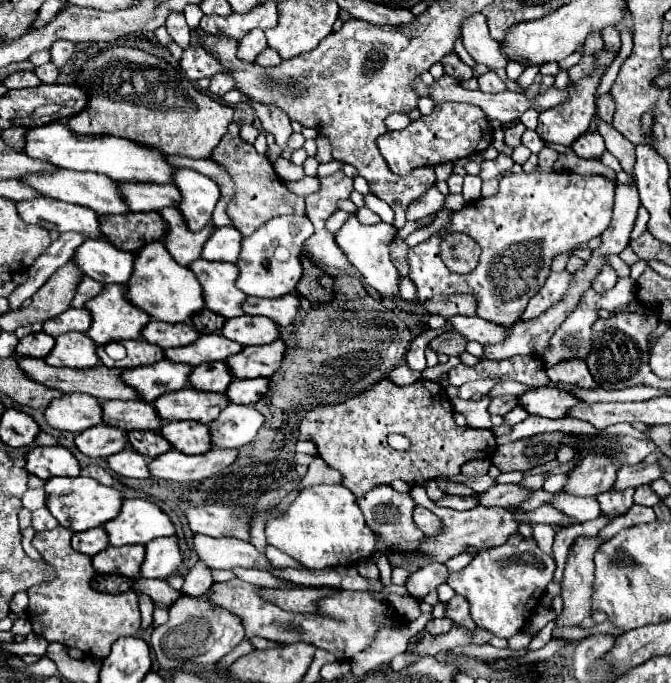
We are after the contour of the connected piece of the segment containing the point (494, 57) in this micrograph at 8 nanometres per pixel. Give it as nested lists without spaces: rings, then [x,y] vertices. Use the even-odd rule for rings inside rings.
[[[483,14],[469,16],[467,22],[463,22],[463,34],[461,34],[465,50],[471,54],[471,58],[479,64],[485,64],[487,68],[505,68],[507,56],[501,52],[501,44],[489,36],[489,28]]]

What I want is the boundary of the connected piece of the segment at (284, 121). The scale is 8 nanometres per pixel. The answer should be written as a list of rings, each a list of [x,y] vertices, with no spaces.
[[[251,102],[251,106],[255,108],[265,132],[275,136],[275,142],[281,150],[287,150],[289,138],[293,134],[289,116],[285,112],[279,112],[279,108],[275,108],[275,106],[265,106],[265,104],[255,104],[255,102]]]

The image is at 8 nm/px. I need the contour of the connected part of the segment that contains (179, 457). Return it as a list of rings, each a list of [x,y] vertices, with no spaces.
[[[213,448],[213,452],[189,456],[177,450],[169,450],[151,460],[151,476],[173,480],[173,482],[195,482],[219,474],[223,468],[231,466],[239,456],[239,450]]]

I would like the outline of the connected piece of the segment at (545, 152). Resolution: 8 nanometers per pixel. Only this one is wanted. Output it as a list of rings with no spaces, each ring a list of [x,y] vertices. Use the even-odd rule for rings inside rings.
[[[545,146],[541,152],[539,152],[539,170],[553,170],[553,164],[555,160],[559,158],[559,152]]]

